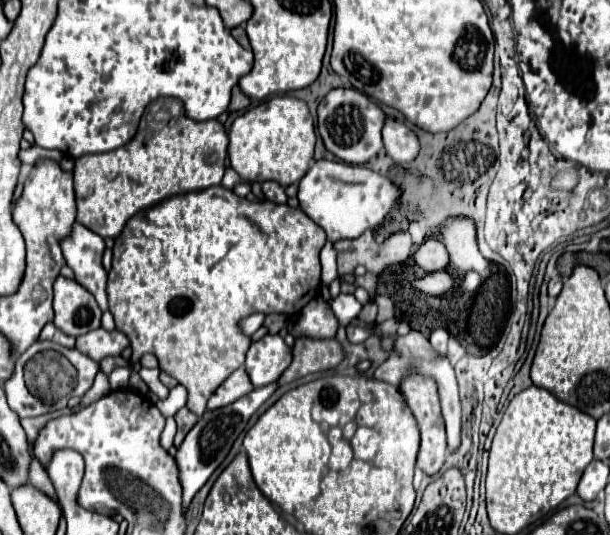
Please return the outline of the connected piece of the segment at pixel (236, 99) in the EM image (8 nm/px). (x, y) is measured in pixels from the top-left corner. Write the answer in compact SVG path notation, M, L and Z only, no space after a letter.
M236 85L236 87L234 87L234 91L232 91L230 111L242 111L242 109L246 109L250 103L252 103L252 99L250 99L250 97L246 97L246 95L240 91L240 87Z

